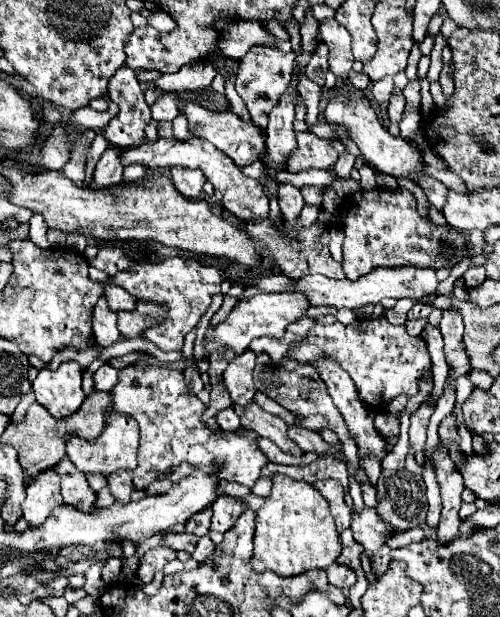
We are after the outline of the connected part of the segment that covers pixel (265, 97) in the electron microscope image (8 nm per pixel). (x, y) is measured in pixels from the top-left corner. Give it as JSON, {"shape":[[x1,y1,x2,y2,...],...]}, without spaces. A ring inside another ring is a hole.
{"shape":[[254,46,248,50,248,54,240,60,240,76,236,78,236,92,248,106,252,122,266,130,268,114,274,106,278,106,280,96,292,88,292,62,296,54,294,52,282,52,272,46]]}

